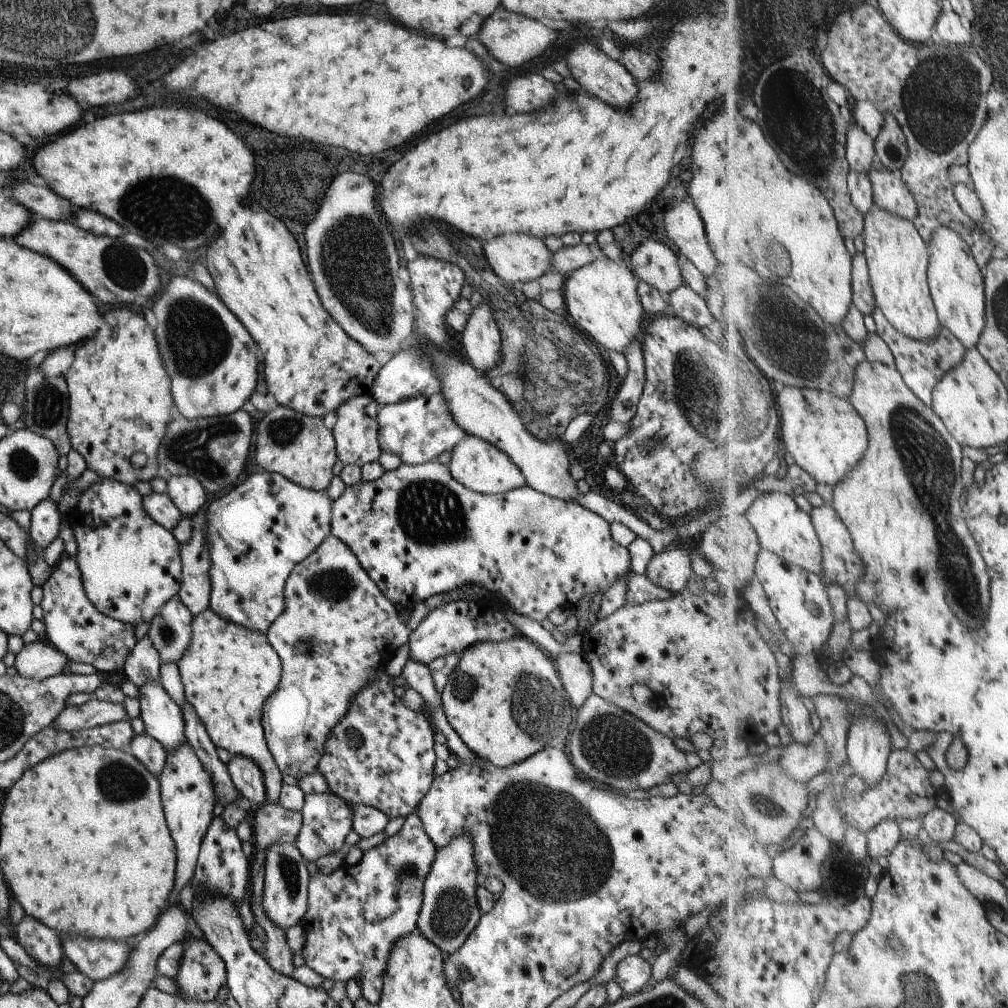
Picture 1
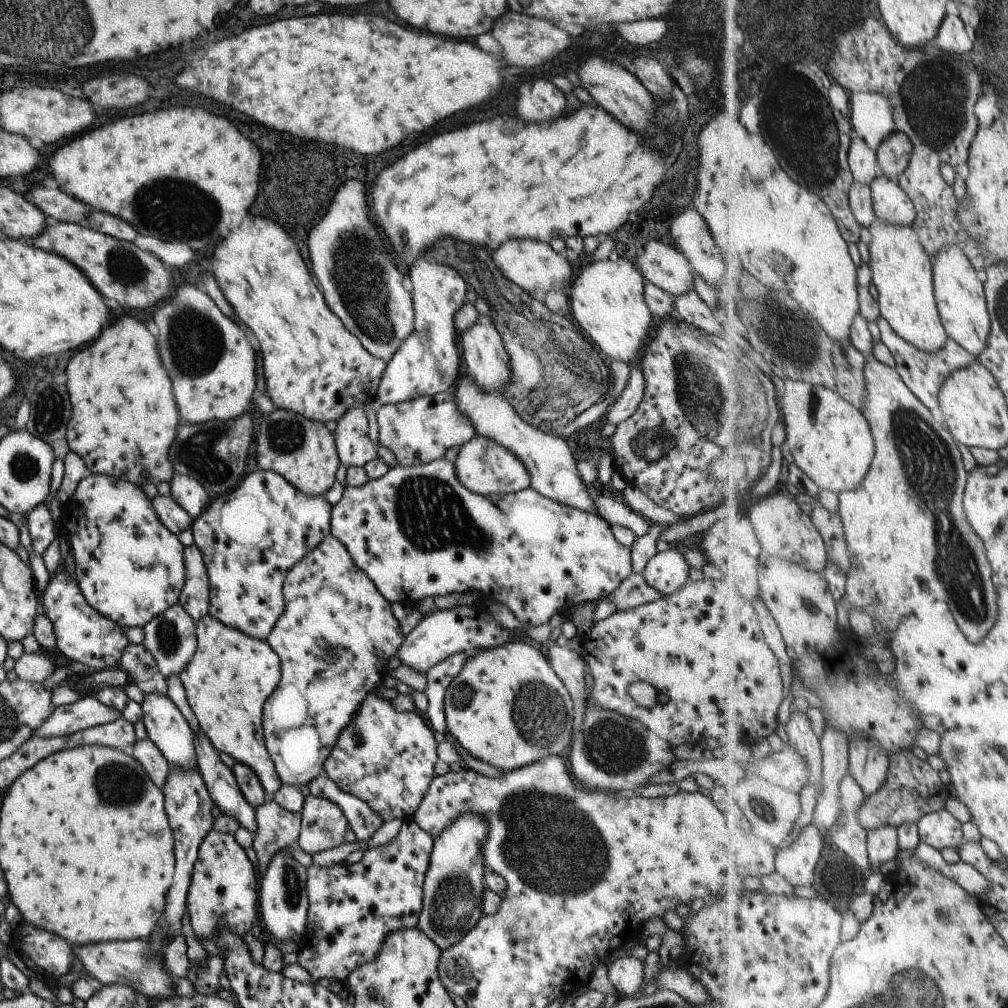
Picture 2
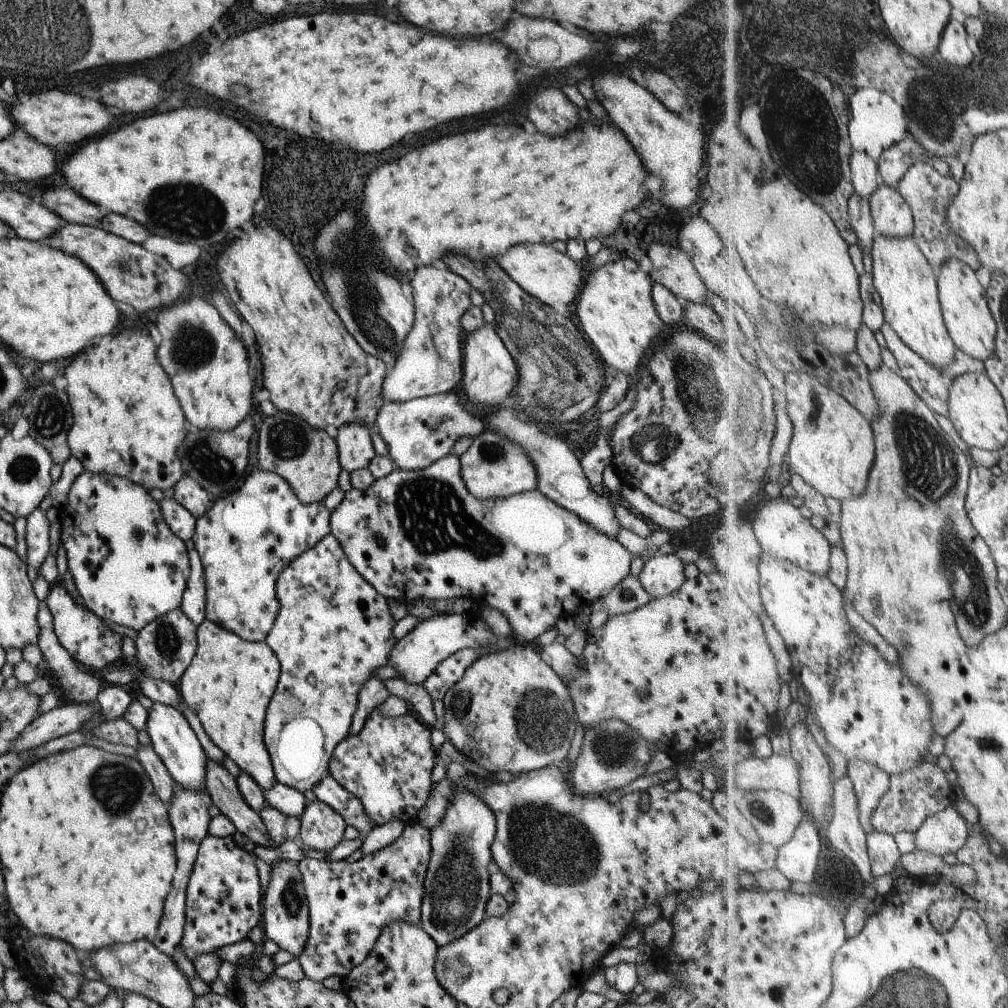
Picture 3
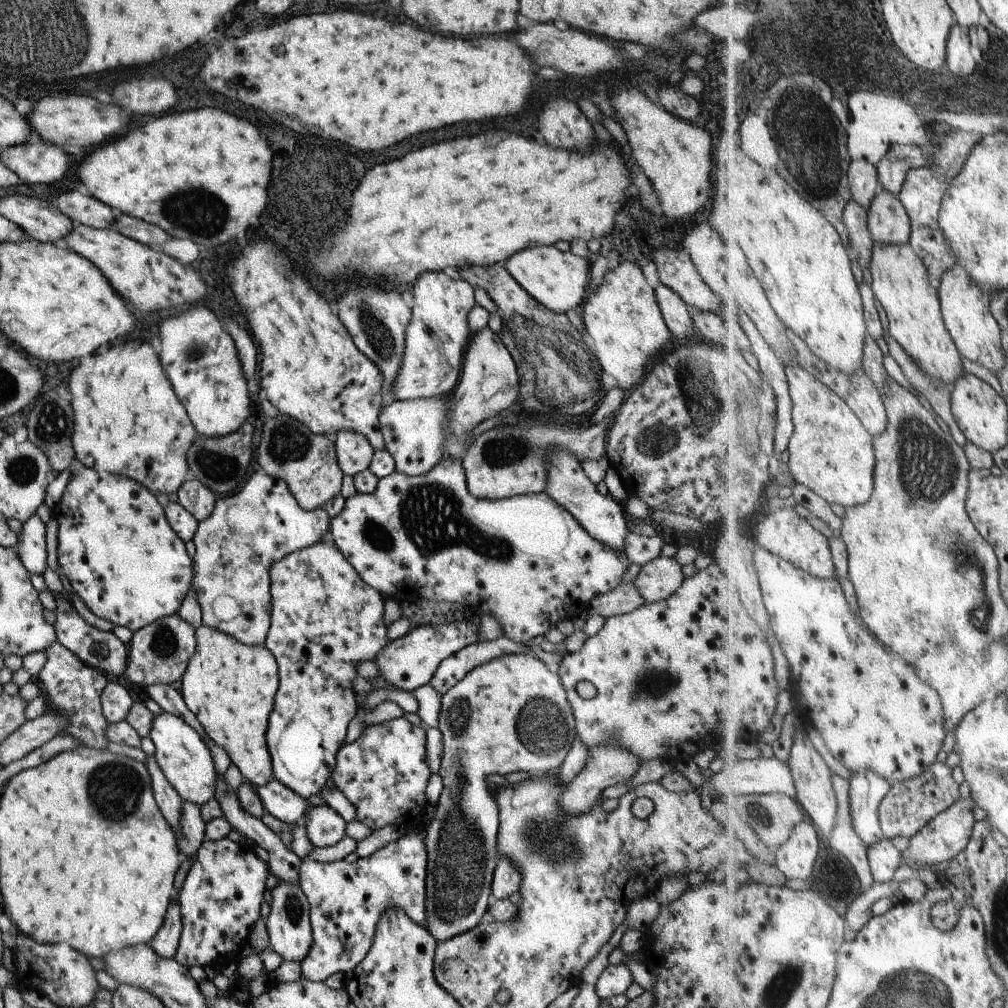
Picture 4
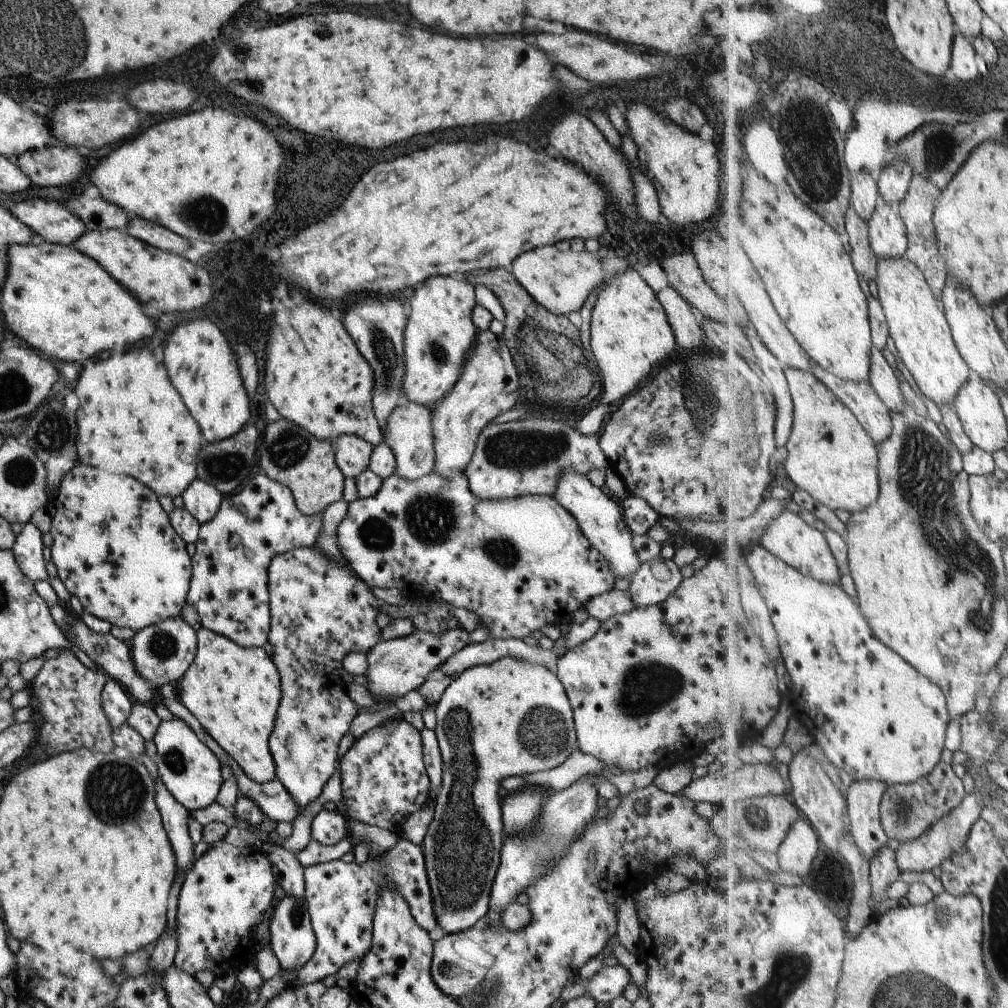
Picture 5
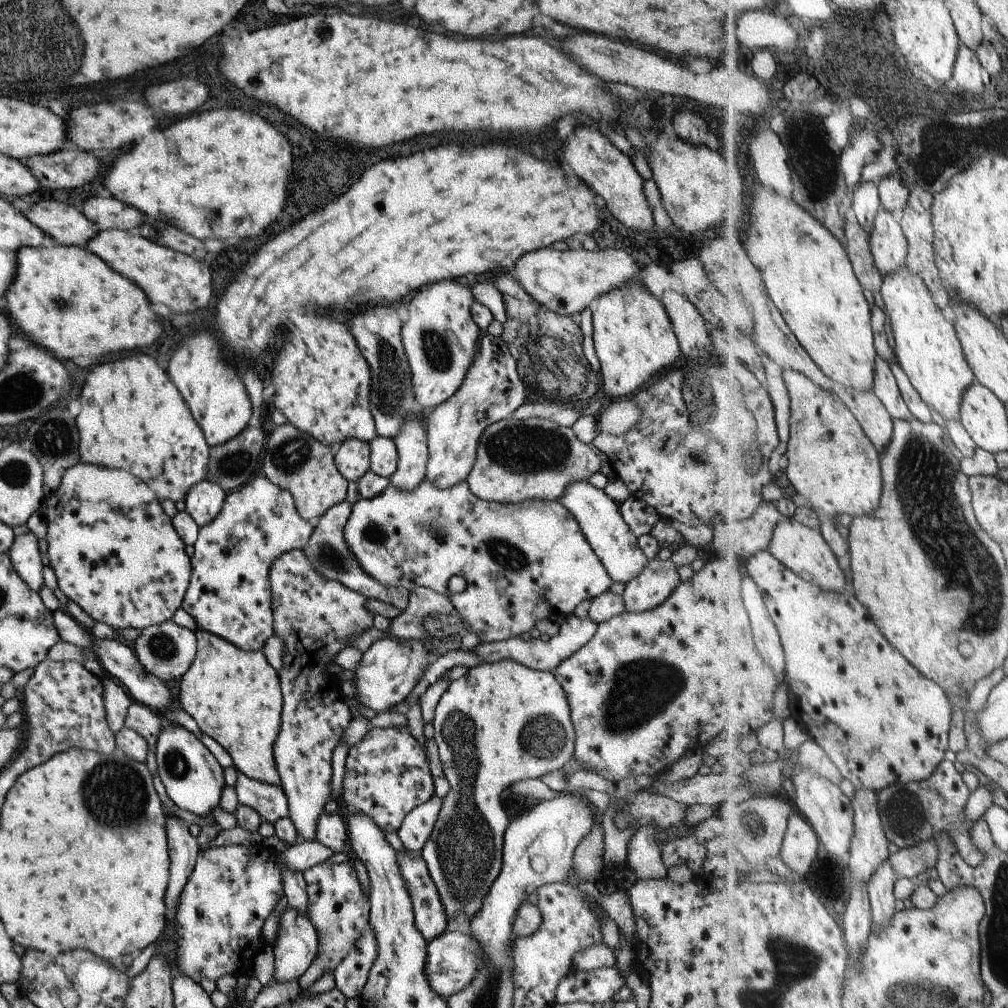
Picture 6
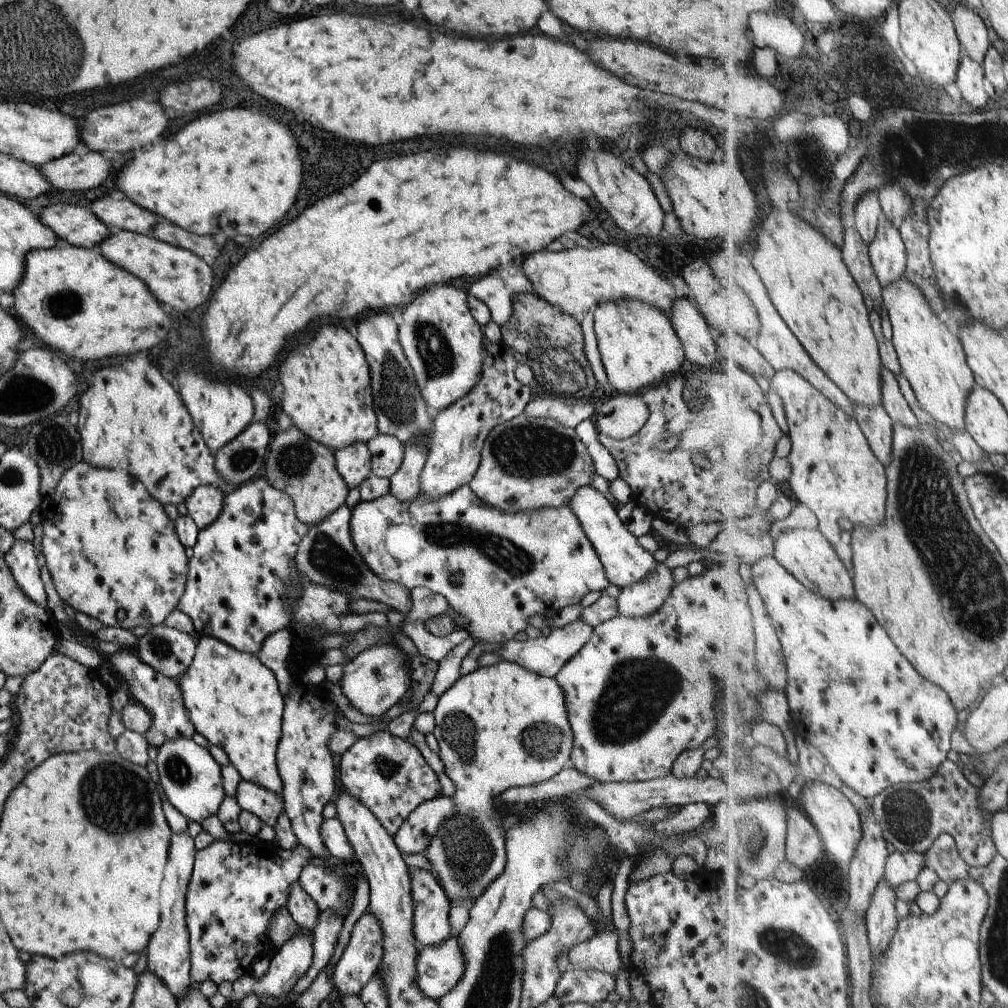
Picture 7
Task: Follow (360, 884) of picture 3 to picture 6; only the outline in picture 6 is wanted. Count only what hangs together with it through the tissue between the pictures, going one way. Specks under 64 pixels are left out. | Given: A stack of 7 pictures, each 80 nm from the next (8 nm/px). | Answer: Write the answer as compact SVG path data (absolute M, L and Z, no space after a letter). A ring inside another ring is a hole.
M396 852L397 866L407 889L415 928L426 940L432 941L447 926L437 889L428 875L426 864L419 852ZM323 861L310 866L302 872L307 893L306 917L316 930L318 949L315 958L309 963L307 970L295 980L305 990L324 972L333 972L345 955L355 946L362 932L369 926L368 912L370 902L359 882L355 871L347 863L334 863Z

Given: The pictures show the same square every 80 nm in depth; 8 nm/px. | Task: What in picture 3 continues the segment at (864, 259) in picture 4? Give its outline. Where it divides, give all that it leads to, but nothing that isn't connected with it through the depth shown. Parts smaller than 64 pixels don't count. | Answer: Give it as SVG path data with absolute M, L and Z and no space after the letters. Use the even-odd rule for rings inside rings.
M855 192L850 198L850 215L852 225L859 236L858 246L867 249L870 253L874 243L874 234L877 232L872 215L870 199L866 199Z

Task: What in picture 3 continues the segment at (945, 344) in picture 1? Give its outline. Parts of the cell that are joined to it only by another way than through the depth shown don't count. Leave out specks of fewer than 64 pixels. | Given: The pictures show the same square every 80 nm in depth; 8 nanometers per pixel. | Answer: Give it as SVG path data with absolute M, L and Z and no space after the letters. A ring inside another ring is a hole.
M885 323L881 332L886 340L886 344L889 350L893 352L895 358L897 358L901 372L900 375L916 390L916 393L920 395L929 408L936 411L948 418L948 396L952 388L953 381L959 375L968 373L971 370L971 366L977 366L977 370L985 370L985 364L981 359L973 358L969 356L964 350L957 348L956 355L952 363L947 366L938 367L933 363L930 363L927 359L924 359L917 351L914 351L898 334L897 331L889 324Z

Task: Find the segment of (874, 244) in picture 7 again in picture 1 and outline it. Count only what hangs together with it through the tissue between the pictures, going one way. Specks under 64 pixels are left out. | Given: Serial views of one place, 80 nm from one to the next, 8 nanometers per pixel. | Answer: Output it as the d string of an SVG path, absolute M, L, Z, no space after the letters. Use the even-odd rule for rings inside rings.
M887 168L871 170L870 179L874 188L874 200L880 207L897 216L915 220L918 202L899 172Z

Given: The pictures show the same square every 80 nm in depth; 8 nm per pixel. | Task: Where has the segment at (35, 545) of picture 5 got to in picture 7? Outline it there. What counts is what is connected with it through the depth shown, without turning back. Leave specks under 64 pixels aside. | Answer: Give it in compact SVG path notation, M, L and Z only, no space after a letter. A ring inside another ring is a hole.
M14 539L11 548L2 556L21 592L37 606L45 609L44 586L39 579L39 566L31 541Z

